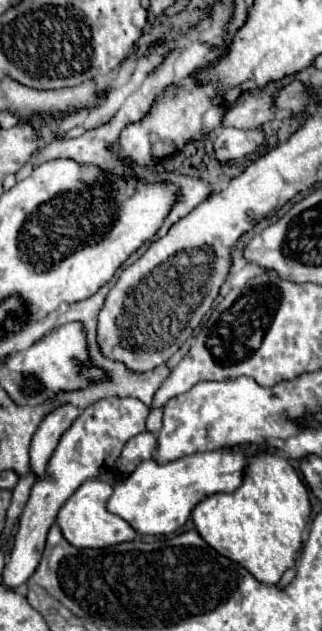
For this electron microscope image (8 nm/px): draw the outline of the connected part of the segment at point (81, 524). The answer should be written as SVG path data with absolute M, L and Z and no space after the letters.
M87 480L61 506L61 510L57 514L57 524L59 524L65 540L71 546L75 546L75 548L105 548L105 546L129 542L135 538L135 530L123 518L107 512L105 504L107 504L111 492L113 492L111 484L107 484L103 480Z

